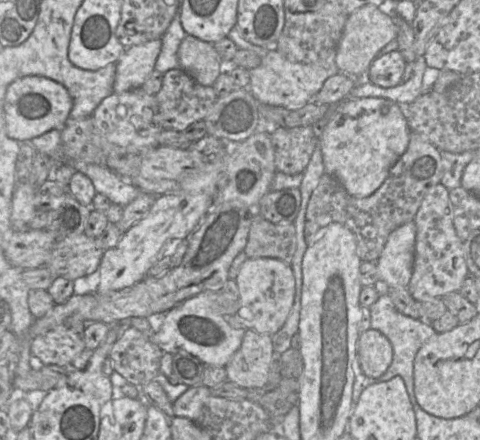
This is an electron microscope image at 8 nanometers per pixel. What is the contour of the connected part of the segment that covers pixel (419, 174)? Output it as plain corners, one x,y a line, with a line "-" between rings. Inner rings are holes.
410,132
407,150
391,168
389,176
369,197
351,196
331,175
324,174
311,194
305,216
305,241
312,246
321,230
332,222
349,228
357,242
357,255
361,261
376,262
389,235
399,226
413,221
424,197
439,184
443,176
440,150
427,137

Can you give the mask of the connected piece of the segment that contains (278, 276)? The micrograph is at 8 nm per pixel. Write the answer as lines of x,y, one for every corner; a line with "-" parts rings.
247,258
235,279
239,289
239,309
225,320
234,328
275,334
287,320
295,298
295,277
290,264
274,258

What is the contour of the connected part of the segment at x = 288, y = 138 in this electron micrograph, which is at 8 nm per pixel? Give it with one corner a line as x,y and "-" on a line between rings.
302,126
278,127
270,140
277,171
297,175
305,171
319,139
312,126

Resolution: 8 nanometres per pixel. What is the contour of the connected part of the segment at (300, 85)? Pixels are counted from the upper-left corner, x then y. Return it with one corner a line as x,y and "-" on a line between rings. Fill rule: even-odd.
237,25
229,31
227,38
231,39
239,49
251,50
260,56
260,65
249,70
250,83
247,89
265,105
289,110
300,109
314,99
329,77
341,73
337,67
326,69
317,65
292,62
279,53
275,46
272,48
256,46
242,37

